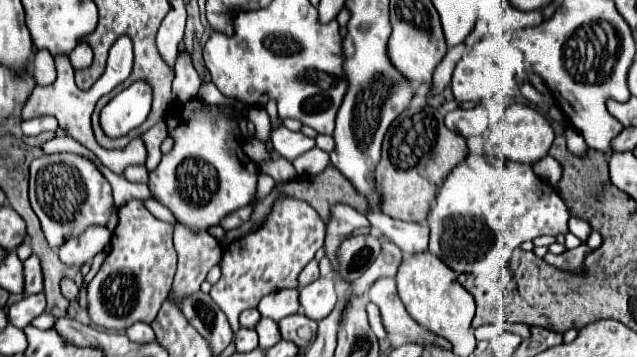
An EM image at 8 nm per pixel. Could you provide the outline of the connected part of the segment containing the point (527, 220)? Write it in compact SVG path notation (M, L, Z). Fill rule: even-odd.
M469 154L463 164L455 166L449 176L445 178L437 200L429 212L429 226L431 226L431 242L429 250L439 256L451 270L457 274L469 272L473 274L475 288L483 292L483 302L479 310L493 310L495 302L507 294L505 288L501 288L501 268L505 262L509 262L513 250L523 244L525 240L533 240L537 236L549 234L569 234L569 222L571 214L557 194L555 188L545 184L533 168L527 168L527 164L515 164L509 160L487 160L483 154Z

